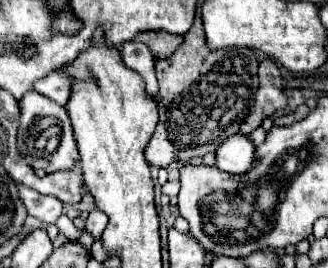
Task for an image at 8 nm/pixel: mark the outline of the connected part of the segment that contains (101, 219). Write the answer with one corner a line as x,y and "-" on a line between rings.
95,208
95,210
89,212
87,224
97,224
97,238
101,238
101,232
103,232
105,226
107,226
107,216
105,216
99,208

